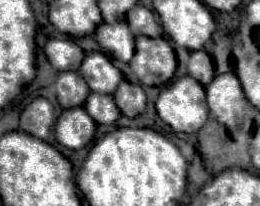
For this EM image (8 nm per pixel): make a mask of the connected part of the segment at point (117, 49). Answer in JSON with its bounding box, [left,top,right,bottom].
[96,21,134,63]

